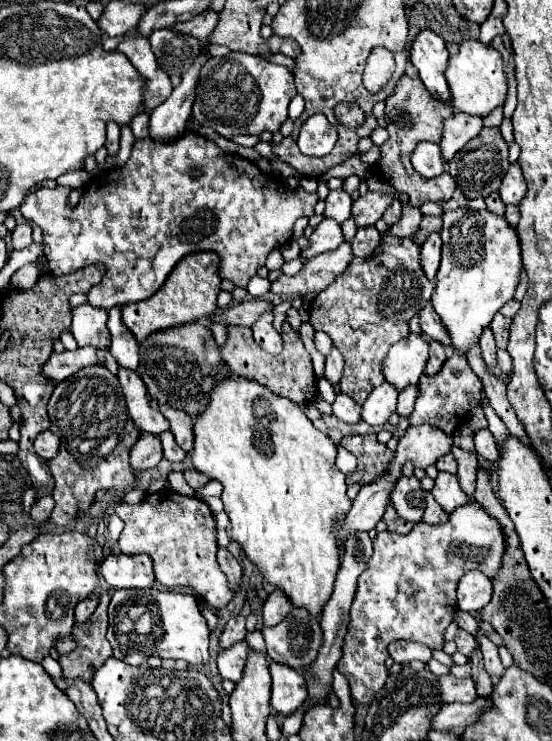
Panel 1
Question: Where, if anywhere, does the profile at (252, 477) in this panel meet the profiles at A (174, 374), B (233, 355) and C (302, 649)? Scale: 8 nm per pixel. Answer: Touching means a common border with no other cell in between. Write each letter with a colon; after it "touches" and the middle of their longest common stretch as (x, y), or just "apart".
A: touches (210, 396)
B: touches (267, 388)
C: touches (307, 611)

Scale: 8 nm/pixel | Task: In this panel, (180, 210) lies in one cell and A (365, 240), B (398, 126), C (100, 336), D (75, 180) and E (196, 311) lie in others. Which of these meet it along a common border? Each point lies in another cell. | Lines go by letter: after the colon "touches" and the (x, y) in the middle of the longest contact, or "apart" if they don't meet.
A: apart
B: apart
C: touches (97, 307)
D: touches (64, 186)
E: touches (174, 267)

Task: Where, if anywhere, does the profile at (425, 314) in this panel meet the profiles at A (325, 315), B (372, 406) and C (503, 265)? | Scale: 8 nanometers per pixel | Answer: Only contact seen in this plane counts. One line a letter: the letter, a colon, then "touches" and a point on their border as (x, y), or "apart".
A: touches (422, 308)
B: apart
C: touches (442, 324)

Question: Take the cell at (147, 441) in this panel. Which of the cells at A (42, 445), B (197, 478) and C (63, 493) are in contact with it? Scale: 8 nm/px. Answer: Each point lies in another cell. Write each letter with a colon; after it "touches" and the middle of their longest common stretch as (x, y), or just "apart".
A: apart
B: apart
C: touches (129, 454)

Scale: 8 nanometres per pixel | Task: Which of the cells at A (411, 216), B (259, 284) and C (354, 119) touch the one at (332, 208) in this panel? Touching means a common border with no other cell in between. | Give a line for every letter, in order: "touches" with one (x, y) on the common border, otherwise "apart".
A: apart
B: apart
C: apart

